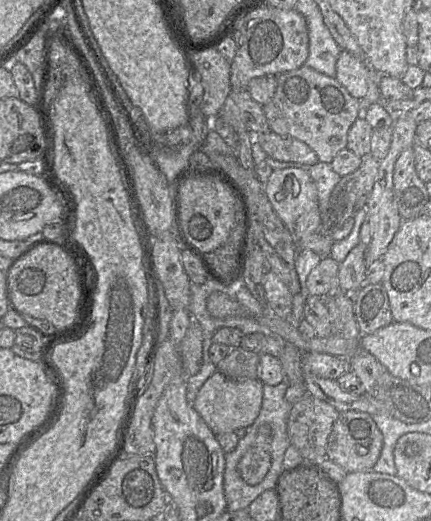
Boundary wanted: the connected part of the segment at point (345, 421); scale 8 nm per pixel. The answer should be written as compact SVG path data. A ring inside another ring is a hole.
M362 411L340 412L327 443L326 458L341 466L347 473L373 471L383 447L383 435L372 416Z

